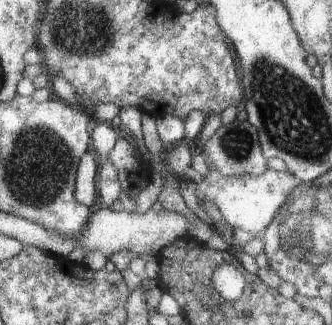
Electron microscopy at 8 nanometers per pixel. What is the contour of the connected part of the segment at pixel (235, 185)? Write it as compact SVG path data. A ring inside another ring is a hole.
M212 168L208 177L197 184L195 193L199 204L202 200L214 203L229 225L261 236L289 201L291 192L298 184L296 175L288 172L268 169L263 175L226 176Z

